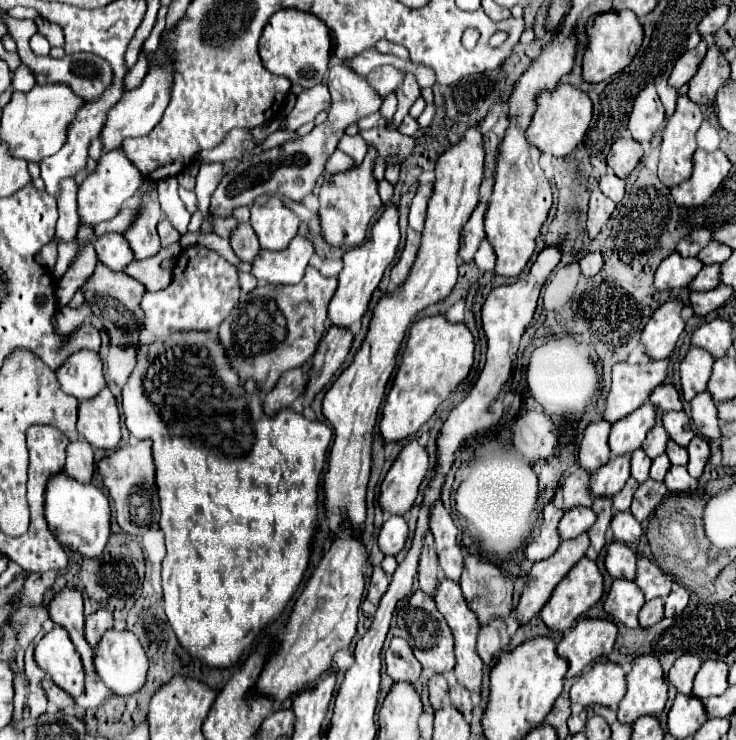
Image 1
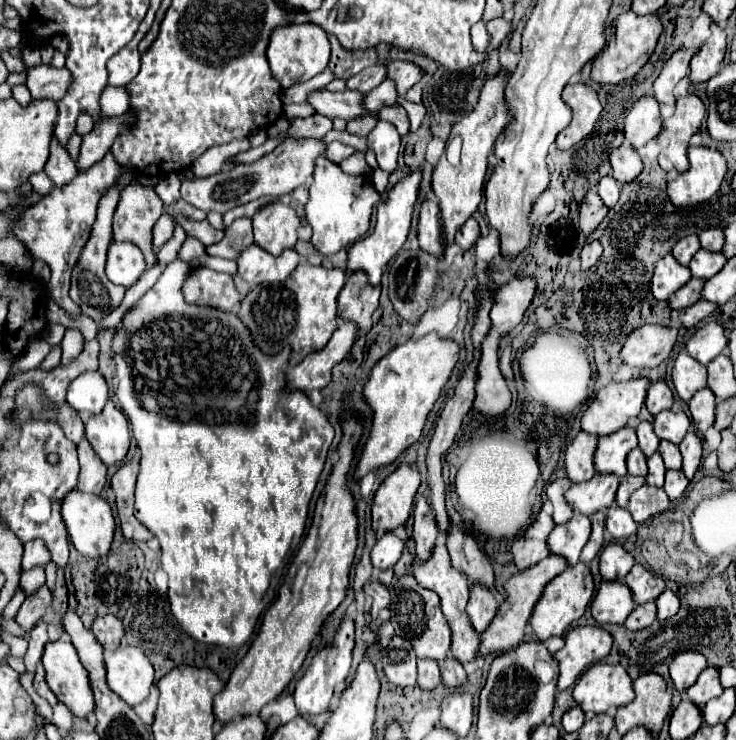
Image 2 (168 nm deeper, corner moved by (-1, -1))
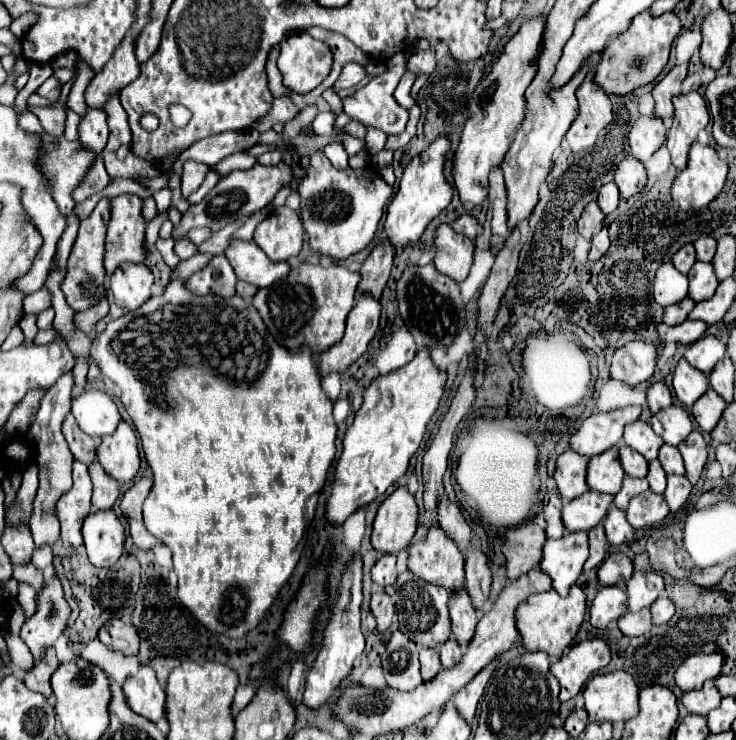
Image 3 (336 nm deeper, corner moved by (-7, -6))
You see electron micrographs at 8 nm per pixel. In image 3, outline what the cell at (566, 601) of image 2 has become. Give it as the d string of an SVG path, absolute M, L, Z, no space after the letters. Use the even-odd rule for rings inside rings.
M577 585L571 587L567 597L559 597L555 591L531 595L515 611L515 615L517 615L515 623L519 627L521 645L527 651L545 651L553 661L559 659L563 655L563 649L569 647L571 641L575 639L579 625L585 617L585 611L587 611L585 593Z

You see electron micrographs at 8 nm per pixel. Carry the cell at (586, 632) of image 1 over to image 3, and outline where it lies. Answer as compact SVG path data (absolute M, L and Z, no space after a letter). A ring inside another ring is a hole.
M589 639L573 645L567 655L551 665L551 673L561 685L559 701L573 699L587 679L599 673L611 659L611 651L605 641Z

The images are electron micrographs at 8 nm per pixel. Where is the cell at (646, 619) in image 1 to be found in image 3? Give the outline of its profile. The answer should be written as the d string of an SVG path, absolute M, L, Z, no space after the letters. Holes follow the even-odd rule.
M643 609L643 611L637 611L637 613L625 613L623 619L617 621L617 627L627 637L643 635L643 633L651 631L651 627L653 627L653 623L651 623L651 611Z

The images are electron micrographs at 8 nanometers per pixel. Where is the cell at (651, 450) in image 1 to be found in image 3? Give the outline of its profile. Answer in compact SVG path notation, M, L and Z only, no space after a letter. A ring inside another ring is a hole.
M635 421L635 423L627 425L623 441L625 441L625 445L629 445L637 453L641 453L647 461L655 459L659 453L659 447L663 445L663 439L659 439L659 435L655 435L651 425L643 423L643 421Z

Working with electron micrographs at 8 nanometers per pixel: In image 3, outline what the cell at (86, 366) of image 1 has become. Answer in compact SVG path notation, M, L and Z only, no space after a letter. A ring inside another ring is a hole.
M95 389L81 393L73 401L71 413L75 415L79 427L87 435L97 439L103 435L111 435L121 421L119 409L113 403L113 399L107 393L95 391Z

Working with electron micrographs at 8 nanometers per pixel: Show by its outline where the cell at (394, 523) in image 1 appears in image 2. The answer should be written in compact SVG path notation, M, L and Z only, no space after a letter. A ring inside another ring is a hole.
M393 532L383 534L377 540L377 544L373 546L373 550L371 550L371 562L373 562L373 566L381 568L381 570L395 566L397 560L401 558L403 548L405 548L405 542L399 536L395 536Z

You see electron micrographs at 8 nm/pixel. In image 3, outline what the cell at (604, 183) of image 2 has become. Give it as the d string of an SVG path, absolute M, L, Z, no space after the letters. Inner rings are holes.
M607 183L599 189L599 197L597 197L597 203L601 207L601 211L605 215L613 213L619 205L619 191L617 191L617 185L615 183Z

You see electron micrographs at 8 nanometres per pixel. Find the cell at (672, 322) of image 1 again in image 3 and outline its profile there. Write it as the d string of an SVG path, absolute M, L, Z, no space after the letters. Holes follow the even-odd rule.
M631 341L613 353L609 373L611 379L635 387L653 377L655 365L657 365L655 345L645 341Z

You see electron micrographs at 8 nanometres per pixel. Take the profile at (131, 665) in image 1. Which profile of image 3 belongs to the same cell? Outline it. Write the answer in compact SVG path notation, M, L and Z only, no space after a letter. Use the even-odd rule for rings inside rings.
M141 667L137 677L131 677L125 681L125 697L127 697L127 703L129 707L157 723L161 717L165 717L165 691L161 689L161 685L157 683L157 677L155 677L155 671L151 667Z

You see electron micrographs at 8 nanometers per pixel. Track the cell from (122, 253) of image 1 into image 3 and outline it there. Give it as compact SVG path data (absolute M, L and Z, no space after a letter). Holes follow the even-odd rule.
M123 263L111 277L109 289L123 309L135 311L151 297L153 275L143 263Z

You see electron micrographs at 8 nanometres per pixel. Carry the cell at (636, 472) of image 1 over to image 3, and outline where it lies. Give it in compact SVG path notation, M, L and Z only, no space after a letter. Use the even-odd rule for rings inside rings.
M619 447L619 461L627 475L631 477L645 477L647 475L647 461L641 453L633 451L631 447Z

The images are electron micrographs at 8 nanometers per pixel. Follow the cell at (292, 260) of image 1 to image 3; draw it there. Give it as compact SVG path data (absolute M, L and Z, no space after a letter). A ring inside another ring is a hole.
M233 239L225 251L225 257L229 259L237 279L255 287L267 287L279 279L285 279L289 273L289 265L285 261L271 261L253 241Z

